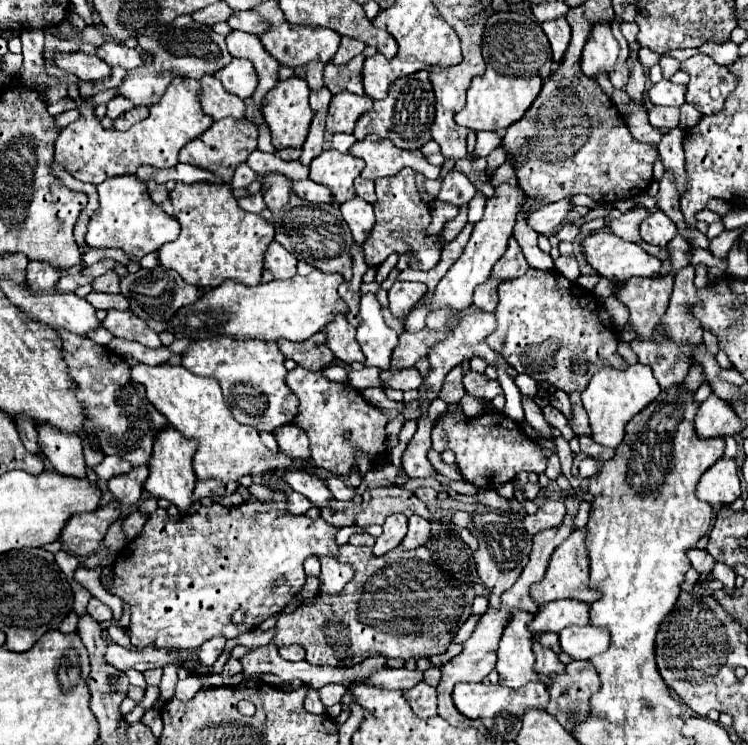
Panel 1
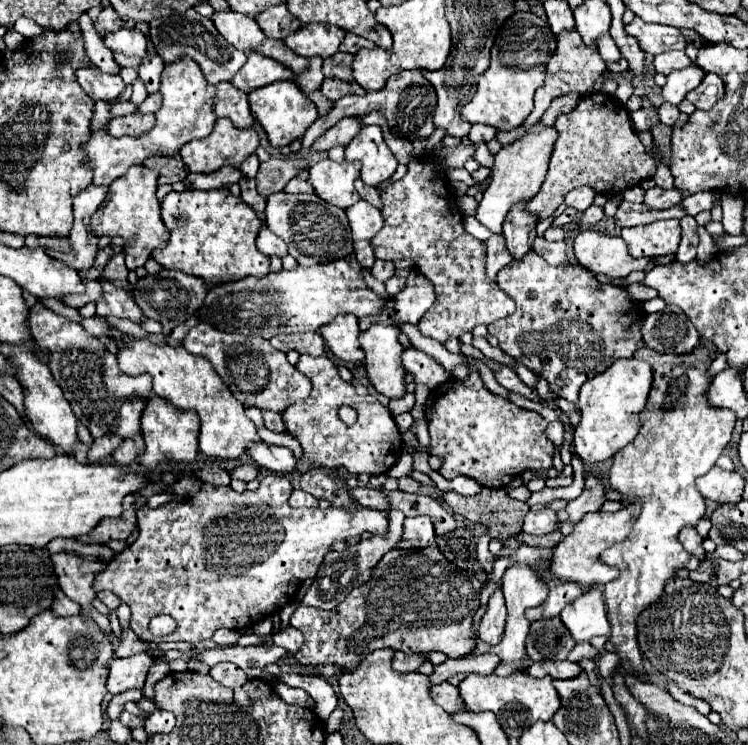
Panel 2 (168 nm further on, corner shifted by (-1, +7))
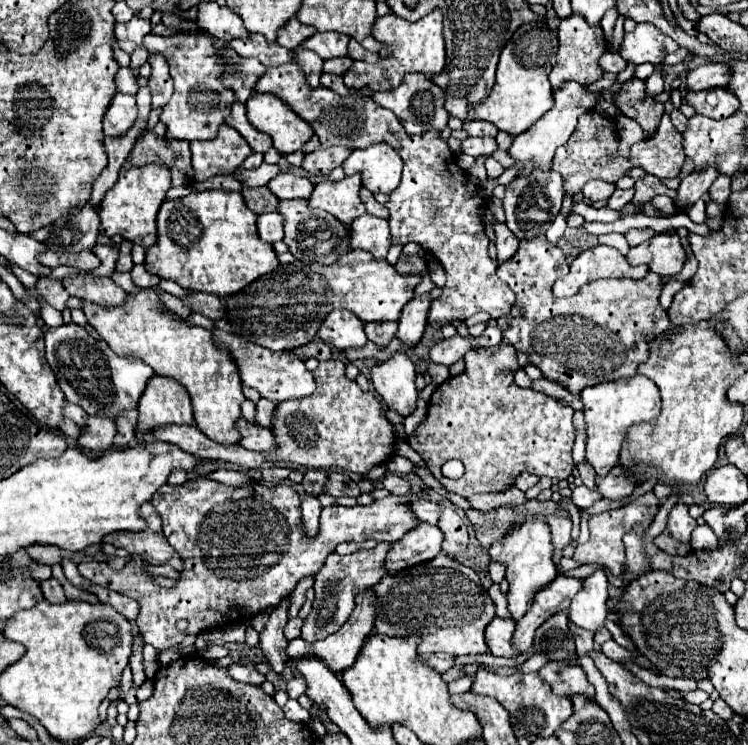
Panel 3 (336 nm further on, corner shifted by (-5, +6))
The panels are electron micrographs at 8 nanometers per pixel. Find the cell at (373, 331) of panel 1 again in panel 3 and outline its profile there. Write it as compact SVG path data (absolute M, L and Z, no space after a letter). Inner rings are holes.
M397 353L389 361L373 367L371 381L387 409L403 417L415 411L419 393L415 389L415 367L407 355Z

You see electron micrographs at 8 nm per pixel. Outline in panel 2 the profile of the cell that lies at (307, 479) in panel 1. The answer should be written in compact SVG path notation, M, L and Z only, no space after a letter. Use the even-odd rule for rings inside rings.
M253 444L249 448L249 456L263 468L279 474L293 474L297 470L297 458L289 448L269 446L269 444Z

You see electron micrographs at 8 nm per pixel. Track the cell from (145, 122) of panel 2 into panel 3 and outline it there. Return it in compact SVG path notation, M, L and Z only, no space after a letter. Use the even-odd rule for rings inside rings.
M157 123L155 129L149 129L141 139L137 139L131 151L133 165L163 163L171 169L173 187L193 185L193 167L191 151L187 141L169 141L167 127Z

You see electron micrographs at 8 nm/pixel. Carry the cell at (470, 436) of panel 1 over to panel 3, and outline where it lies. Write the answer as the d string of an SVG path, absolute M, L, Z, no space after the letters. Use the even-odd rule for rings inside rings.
M501 343L489 349L469 351L465 357L467 369L465 373L447 379L443 385L435 389L429 401L429 409L425 419L417 425L417 429L409 437L409 445L423 457L425 465L433 473L433 477L447 487L447 491L457 493L461 497L471 497L475 493L499 493L509 489L515 483L515 477L523 471L533 473L537 477L549 479L567 479L573 473L571 449L575 443L575 427L573 427L573 409L569 405L559 403L553 397L537 393L533 389L521 389L515 385L513 375L519 369L517 351L513 345ZM449 459L459 459L465 465L463 479L451 481L443 477L441 467Z

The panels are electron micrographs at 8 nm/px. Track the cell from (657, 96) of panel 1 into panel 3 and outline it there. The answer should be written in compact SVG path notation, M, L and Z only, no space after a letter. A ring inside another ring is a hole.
M707 63L687 73L687 87L691 91L703 89L727 89L731 81L731 67L723 63Z

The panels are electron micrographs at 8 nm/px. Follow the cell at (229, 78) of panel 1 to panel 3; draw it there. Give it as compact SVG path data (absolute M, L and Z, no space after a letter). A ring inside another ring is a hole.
M287 63L287 65L267 69L267 73L257 81L255 91L277 95L291 111L295 111L303 121L307 121L311 125L313 133L319 137L321 149L327 149L327 147L333 147L333 145L341 145L341 147L349 147L349 149L365 149L365 147L375 145L375 143L387 143L401 155L401 159L405 163L403 179L401 179L399 187L389 197L425 197L425 201L387 201L385 207L391 213L389 215L389 227L391 227L393 243L405 245L409 241L415 241L425 251L429 251L433 257L437 257L439 263L445 269L447 285L441 291L441 305L431 305L431 311L429 311L429 325L431 327L443 327L443 325L449 325L449 323L455 323L455 321L465 321L467 317L471 317L479 311L489 313L493 319L499 319L505 313L509 313L509 309L513 307L515 295L505 285L505 281L501 281L495 273L497 265L489 257L489 239L485 237L483 221L479 219L479 211L483 207L487 207L489 199L481 193L479 185L475 185L469 179L469 175L457 165L457 161L455 161L457 157L451 153L447 141L441 139L439 129L429 129L421 135L407 135L405 129L401 127L401 123L397 123L395 113L377 105L371 99L371 95L363 95L363 93L357 91L357 93L343 97L343 95L337 95L337 93L333 93L331 89L325 89L325 87L311 89L305 81L305 75L301 73L301 69L295 63Z

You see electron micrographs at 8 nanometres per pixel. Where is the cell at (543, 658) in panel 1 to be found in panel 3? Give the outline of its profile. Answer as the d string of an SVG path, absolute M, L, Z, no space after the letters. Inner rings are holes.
M549 661L545 667L539 669L539 677L551 685L553 693L561 697L585 695L591 701L595 699L593 685L587 681L587 675L581 667L567 667L563 663Z

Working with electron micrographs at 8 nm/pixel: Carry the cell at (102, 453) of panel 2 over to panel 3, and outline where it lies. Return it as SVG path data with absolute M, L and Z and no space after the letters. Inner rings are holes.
M89 415L85 427L81 429L81 435L79 435L77 443L83 449L91 449L91 451L103 453L103 451L111 449L115 431L117 429L115 429L115 421L113 419L109 419L105 415L101 415L101 417Z

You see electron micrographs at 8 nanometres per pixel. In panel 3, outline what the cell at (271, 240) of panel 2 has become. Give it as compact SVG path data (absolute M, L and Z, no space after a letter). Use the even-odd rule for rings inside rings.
M277 211L261 213L257 217L257 227L259 227L261 239L267 243L275 243L283 239L283 215Z

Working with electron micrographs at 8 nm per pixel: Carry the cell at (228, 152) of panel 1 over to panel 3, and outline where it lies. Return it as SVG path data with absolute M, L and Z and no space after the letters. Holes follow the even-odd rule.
M221 125L219 135L211 141L193 141L193 169L195 181L207 181L215 175L231 175L245 157L249 157L251 149L247 141L229 125Z

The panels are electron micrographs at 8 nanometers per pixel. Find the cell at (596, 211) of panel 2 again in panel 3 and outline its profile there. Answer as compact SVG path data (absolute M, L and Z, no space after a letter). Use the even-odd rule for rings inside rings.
M615 189L615 193L609 197L609 209L621 209L629 199L633 199L633 189Z

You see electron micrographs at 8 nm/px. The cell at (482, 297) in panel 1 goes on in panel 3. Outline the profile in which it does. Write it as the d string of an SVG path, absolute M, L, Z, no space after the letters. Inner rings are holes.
M481 219L481 221L483 223L493 223L493 227L495 227L495 233L497 233L495 245L497 245L497 259L499 259L499 263L503 263L509 257L513 257L513 253L519 247L519 239L513 237L509 227L505 223L499 223L497 219Z

